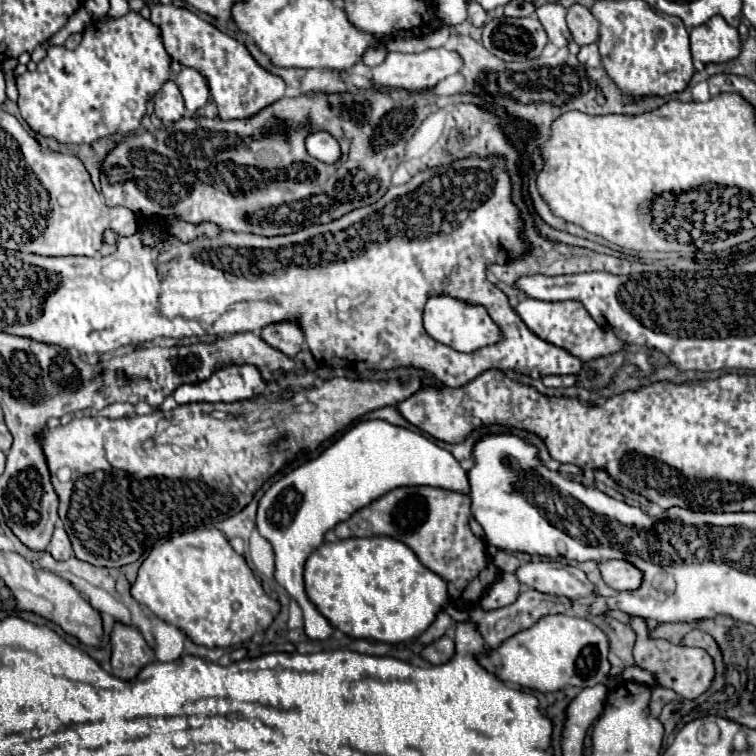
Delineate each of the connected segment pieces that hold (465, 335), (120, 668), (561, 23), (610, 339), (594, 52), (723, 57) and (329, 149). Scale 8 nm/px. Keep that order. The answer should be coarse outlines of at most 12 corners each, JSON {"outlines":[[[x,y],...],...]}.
{"outlines":[[[450,296],[426,302],[424,328],[460,352],[502,338],[482,306]],[[116,622],[110,632],[112,674],[132,680],[154,660],[136,626]],[[556,2],[538,8],[552,44],[568,46],[572,34],[566,26],[566,8]],[[524,298],[516,314],[582,362],[624,350],[578,300]],[[598,44],[582,46],[578,60],[584,66],[600,66]],[[722,16],[690,30],[692,58],[728,62],[740,34]],[[310,132],[306,150],[324,164],[340,160],[340,146],[328,132]]]}

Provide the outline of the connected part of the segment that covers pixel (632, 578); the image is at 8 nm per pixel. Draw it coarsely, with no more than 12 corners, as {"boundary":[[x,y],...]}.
{"boundary":[[626,560],[600,562],[602,580],[618,592],[636,590],[642,572]]}

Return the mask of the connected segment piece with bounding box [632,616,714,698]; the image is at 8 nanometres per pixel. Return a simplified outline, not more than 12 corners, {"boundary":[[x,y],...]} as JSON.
{"boundary":[[638,634],[636,666],[682,698],[710,688],[714,666],[702,648]]}

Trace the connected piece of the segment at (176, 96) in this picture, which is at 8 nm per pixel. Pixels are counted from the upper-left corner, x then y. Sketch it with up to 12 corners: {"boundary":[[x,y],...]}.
{"boundary":[[176,82],[156,92],[154,112],[164,124],[186,116]]}

